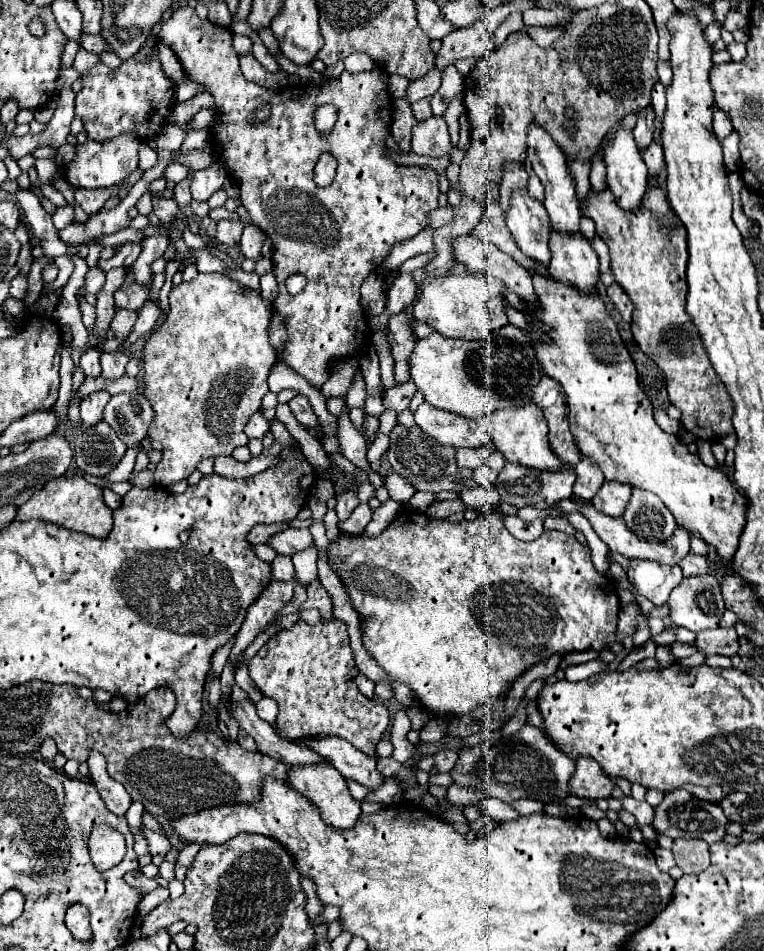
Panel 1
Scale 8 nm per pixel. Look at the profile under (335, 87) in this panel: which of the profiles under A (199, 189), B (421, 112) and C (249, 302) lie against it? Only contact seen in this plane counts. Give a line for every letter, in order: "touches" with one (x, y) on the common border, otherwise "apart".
A: touches (224, 166)
B: apart
C: touches (268, 335)

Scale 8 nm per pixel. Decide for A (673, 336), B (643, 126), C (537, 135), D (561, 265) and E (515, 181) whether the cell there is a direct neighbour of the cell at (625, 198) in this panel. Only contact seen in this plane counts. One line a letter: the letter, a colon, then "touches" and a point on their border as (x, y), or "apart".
A: touches (624, 209)
B: touches (635, 142)
C: apart
D: apart
E: apart

